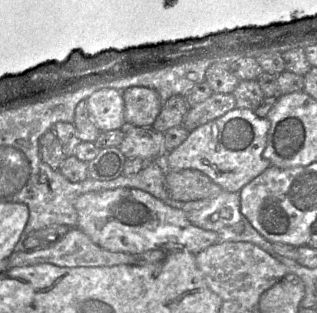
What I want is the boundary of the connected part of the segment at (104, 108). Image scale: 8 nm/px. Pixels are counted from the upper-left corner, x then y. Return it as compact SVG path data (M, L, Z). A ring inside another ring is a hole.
M101 89L86 99L91 118L101 131L125 128L124 100L121 91Z

